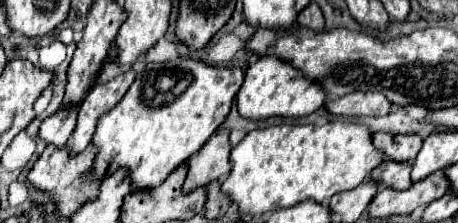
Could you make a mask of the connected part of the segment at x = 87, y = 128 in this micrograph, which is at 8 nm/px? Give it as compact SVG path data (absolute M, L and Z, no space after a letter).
M134 69L124 71L122 75L114 77L108 83L98 83L88 97L84 99L80 113L78 113L78 125L70 137L72 143L72 153L84 151L88 147L88 143L92 141L92 135L96 131L96 123L98 117L106 111L110 111L126 93L126 89L132 85L134 81Z

